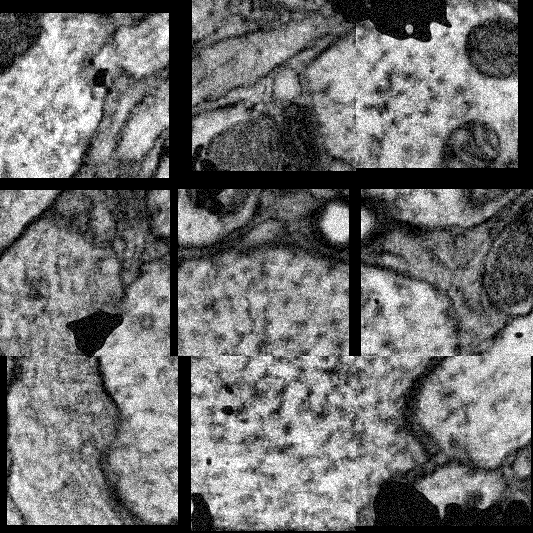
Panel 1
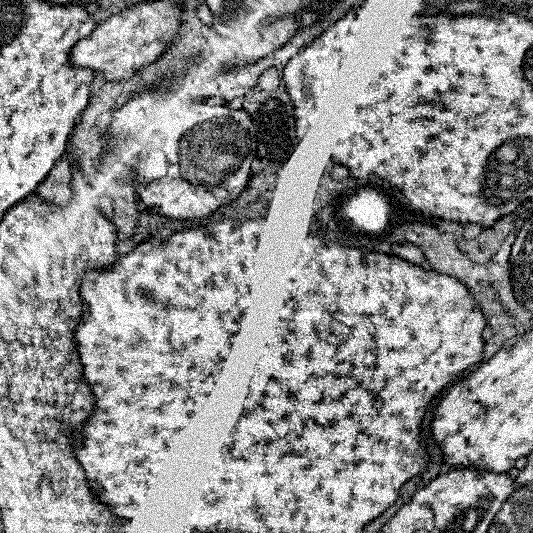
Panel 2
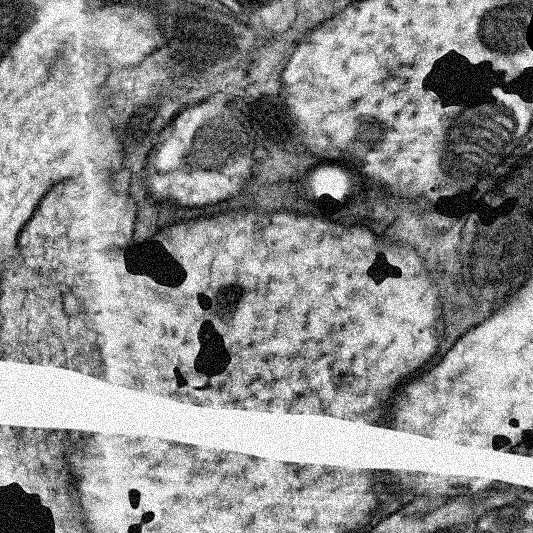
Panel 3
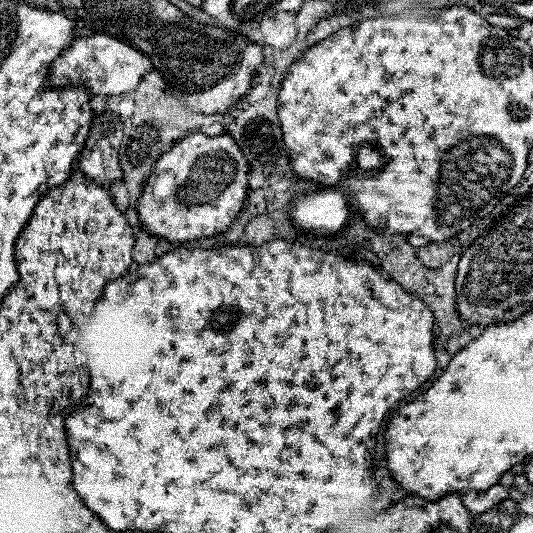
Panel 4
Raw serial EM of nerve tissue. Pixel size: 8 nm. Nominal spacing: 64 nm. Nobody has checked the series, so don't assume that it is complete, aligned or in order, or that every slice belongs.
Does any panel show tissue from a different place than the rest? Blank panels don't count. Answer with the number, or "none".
none

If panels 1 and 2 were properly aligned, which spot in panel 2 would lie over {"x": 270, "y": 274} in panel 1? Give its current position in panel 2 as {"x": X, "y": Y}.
{"x": 301, "y": 262}

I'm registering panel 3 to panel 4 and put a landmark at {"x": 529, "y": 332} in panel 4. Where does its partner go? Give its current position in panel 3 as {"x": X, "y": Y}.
{"x": 529, "y": 321}

